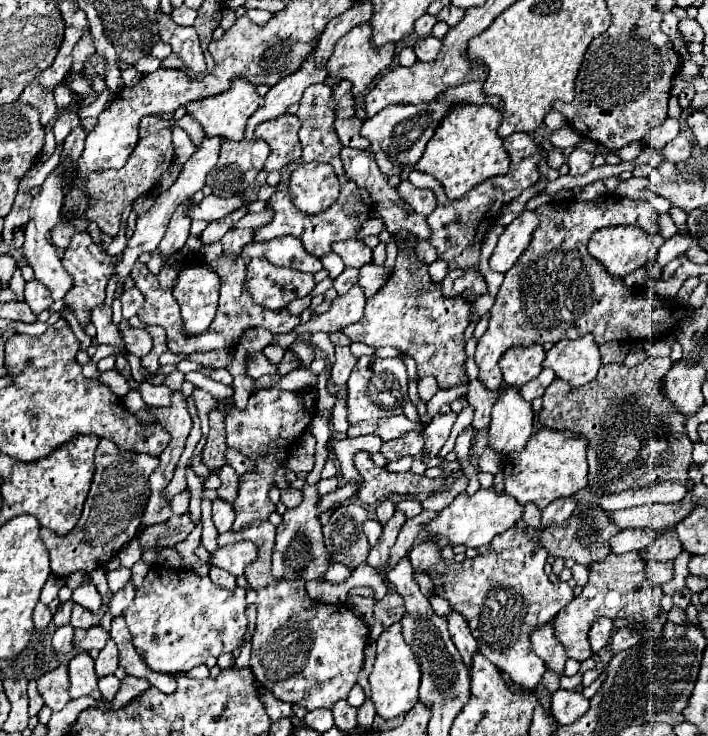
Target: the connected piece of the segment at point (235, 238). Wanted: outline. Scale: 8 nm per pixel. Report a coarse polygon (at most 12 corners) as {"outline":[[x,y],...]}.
{"outline":[[230,230],[222,238],[224,256],[240,256],[254,230]]}

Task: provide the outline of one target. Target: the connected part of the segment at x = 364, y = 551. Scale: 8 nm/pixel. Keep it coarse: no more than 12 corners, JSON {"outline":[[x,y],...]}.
{"outline":[[342,504],[322,528],[332,558],[352,570],[368,558],[366,510]]}

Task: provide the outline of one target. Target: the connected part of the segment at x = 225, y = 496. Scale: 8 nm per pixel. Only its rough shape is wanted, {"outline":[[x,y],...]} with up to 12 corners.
{"outline":[[224,464],[218,470],[222,480],[216,490],[226,502],[238,494],[238,474],[232,466]]}

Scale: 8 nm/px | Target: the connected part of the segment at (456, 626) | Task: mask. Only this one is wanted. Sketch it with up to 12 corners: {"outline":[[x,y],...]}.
{"outline":[[460,612],[448,614],[448,632],[470,666],[472,654],[478,650],[470,634],[468,622]]}

